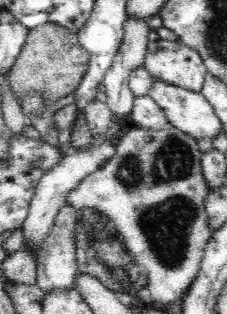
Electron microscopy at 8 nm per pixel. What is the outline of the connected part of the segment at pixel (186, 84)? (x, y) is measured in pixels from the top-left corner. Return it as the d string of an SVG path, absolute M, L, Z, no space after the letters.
M154 36L148 42L143 67L160 81L198 93L208 72L198 51Z

